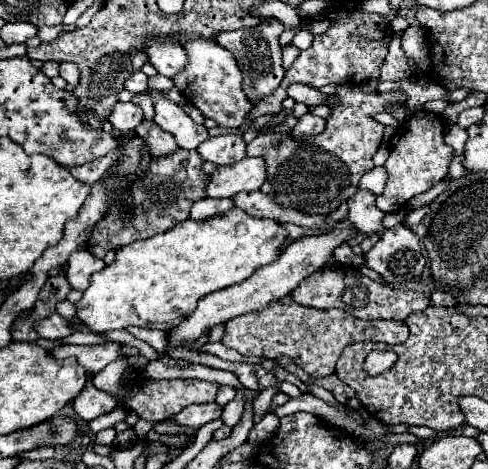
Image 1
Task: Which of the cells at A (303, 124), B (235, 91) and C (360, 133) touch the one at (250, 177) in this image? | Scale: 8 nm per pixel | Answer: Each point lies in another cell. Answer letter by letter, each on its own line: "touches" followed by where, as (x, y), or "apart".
A: apart
B: apart
C: touches (265, 166)

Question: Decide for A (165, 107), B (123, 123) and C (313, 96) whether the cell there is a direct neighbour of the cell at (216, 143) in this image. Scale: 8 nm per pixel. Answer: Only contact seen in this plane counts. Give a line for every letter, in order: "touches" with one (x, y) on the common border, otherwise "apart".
A: touches (202, 142)
B: apart
C: apart

